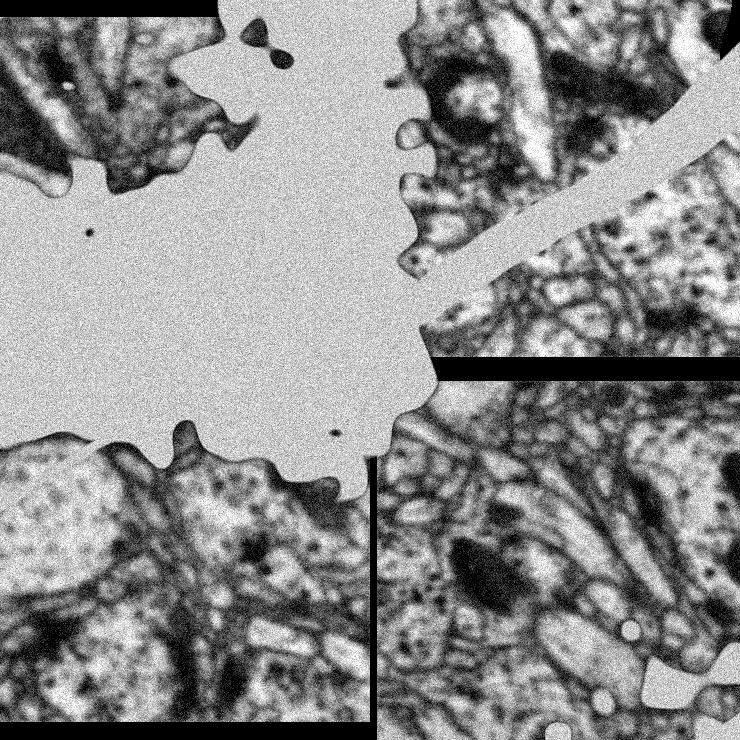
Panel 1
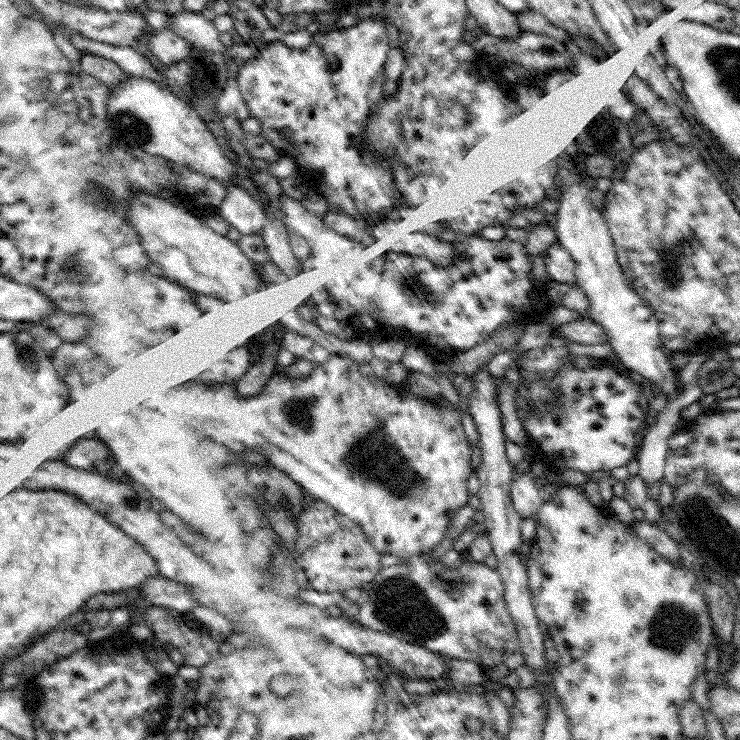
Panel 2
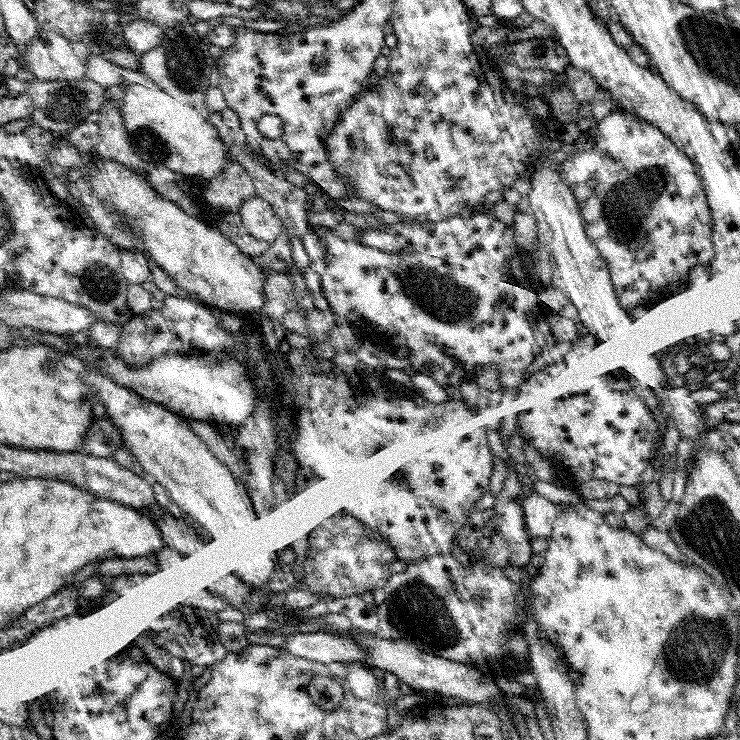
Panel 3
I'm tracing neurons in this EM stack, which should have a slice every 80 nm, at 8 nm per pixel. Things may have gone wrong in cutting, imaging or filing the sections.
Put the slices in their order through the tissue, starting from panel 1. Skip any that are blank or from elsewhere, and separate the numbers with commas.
1, 2, 3

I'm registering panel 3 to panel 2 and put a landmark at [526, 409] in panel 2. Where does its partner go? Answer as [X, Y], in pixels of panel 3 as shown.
[546, 424]

